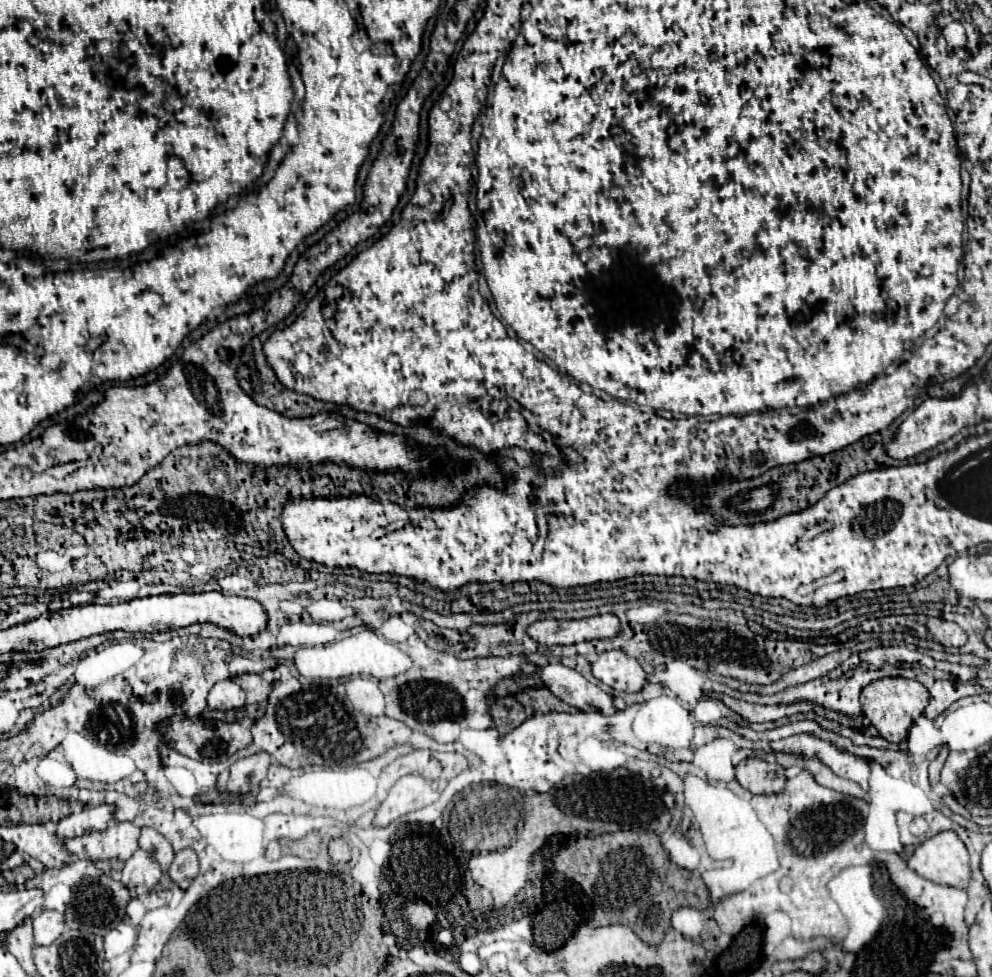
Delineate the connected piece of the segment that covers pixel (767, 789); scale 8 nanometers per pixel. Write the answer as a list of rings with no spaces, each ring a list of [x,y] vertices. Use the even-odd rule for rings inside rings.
[[[748,757],[736,765],[736,779],[752,793],[780,793],[786,783],[784,767],[760,757]]]

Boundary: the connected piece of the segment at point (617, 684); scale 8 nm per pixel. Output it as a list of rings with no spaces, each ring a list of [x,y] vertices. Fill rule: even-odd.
[[[604,651],[592,663],[592,675],[604,685],[610,685],[616,691],[640,691],[646,683],[646,673],[634,657],[628,657],[624,651]]]

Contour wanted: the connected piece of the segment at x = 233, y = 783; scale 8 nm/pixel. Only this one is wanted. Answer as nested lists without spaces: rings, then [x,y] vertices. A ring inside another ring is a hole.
[[[266,751],[256,753],[252,757],[244,757],[218,775],[218,789],[236,795],[248,793],[266,777],[268,767],[270,767],[270,753]]]

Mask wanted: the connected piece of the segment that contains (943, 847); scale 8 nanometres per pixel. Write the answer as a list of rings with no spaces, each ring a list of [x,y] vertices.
[[[940,831],[920,843],[908,859],[910,869],[928,881],[966,889],[970,883],[970,857],[954,831]]]

